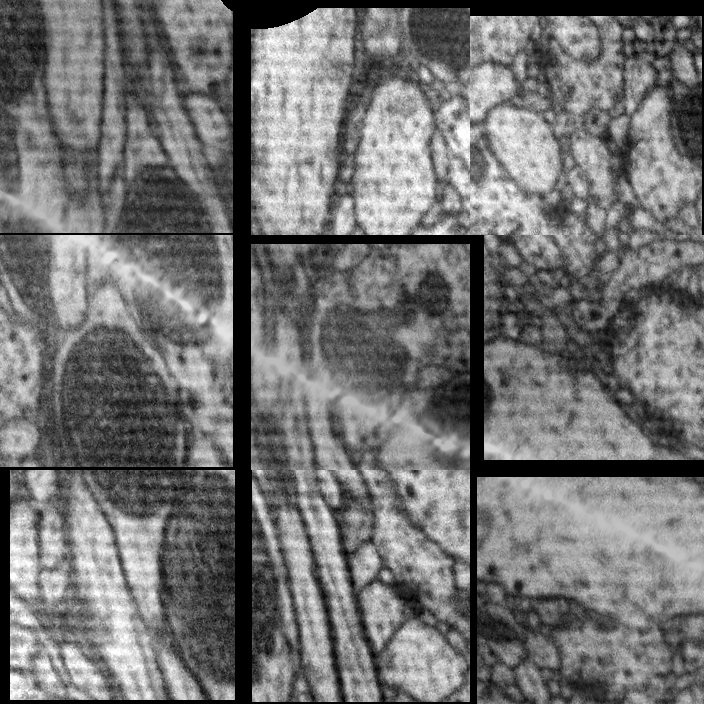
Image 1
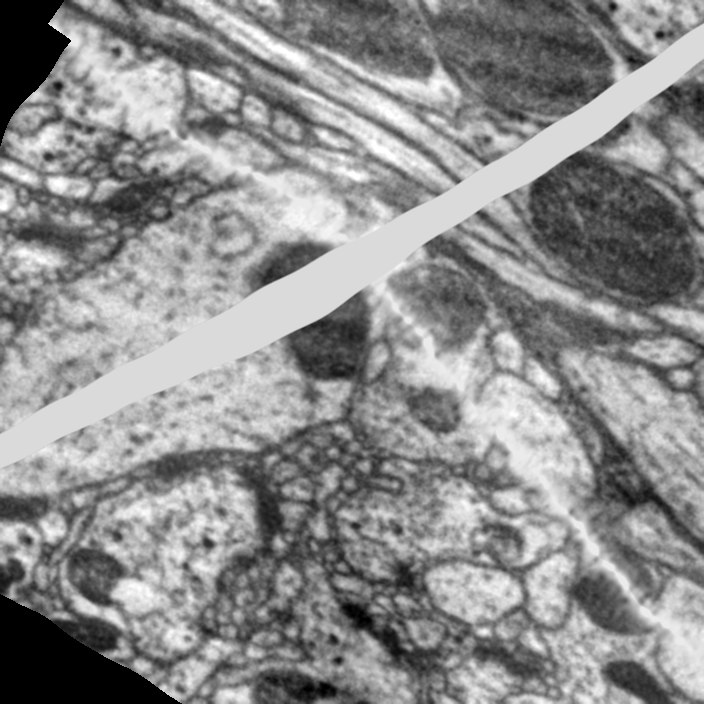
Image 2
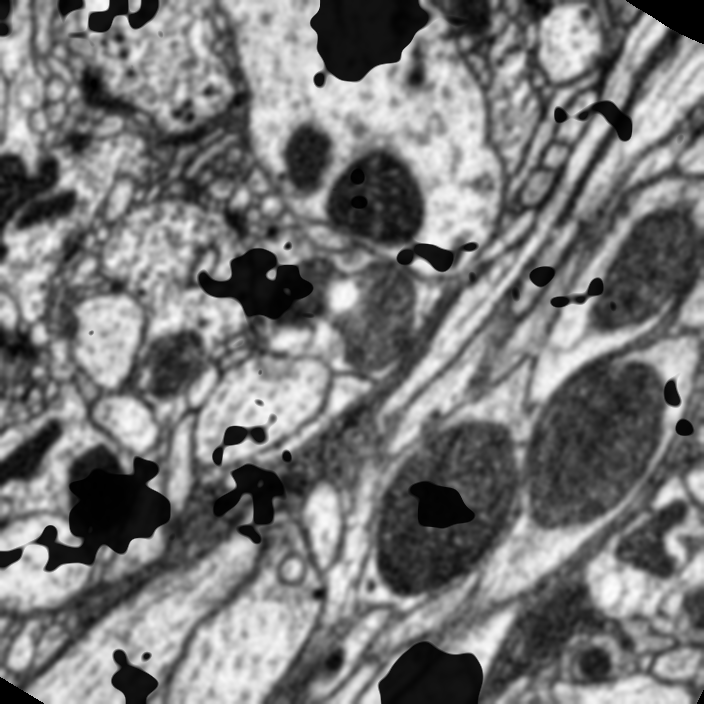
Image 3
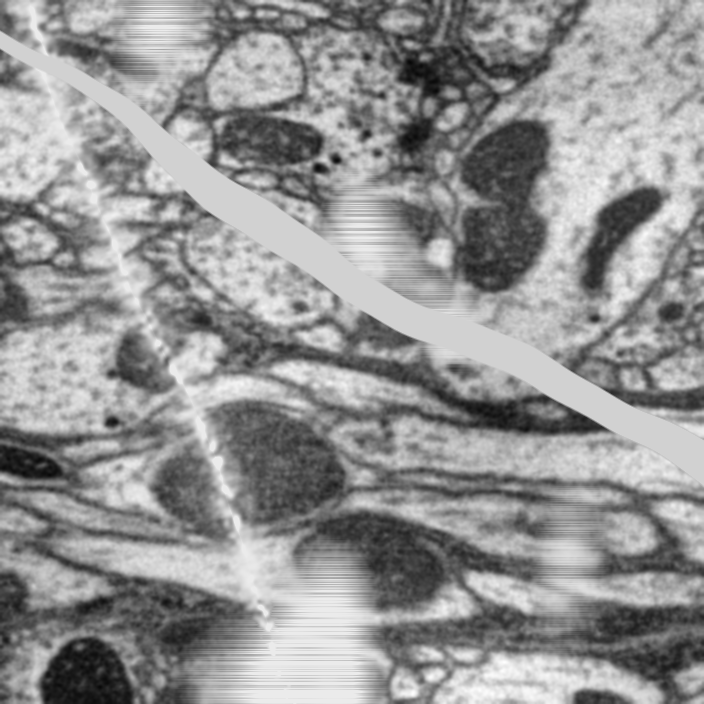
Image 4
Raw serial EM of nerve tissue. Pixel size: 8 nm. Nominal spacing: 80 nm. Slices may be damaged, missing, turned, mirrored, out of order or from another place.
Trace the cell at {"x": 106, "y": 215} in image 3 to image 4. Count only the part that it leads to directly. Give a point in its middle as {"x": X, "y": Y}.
{"x": 406, "y": 21}

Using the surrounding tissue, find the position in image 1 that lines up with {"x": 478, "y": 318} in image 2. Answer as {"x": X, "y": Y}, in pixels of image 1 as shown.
{"x": 341, "y": 306}

